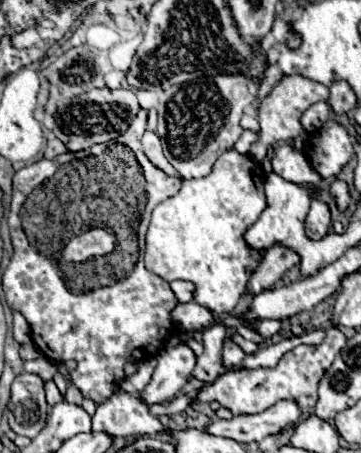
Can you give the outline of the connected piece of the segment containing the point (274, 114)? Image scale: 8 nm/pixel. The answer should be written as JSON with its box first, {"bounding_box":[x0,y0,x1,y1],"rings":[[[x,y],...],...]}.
{"bounding_box":[248,75,330,161],"rings":[[[294,75],[294,77],[284,77],[276,87],[274,91],[262,101],[260,109],[258,109],[258,121],[260,121],[260,127],[262,127],[262,133],[258,137],[258,143],[254,143],[254,147],[250,147],[248,155],[254,159],[254,161],[262,161],[266,157],[266,151],[270,145],[274,145],[276,141],[286,141],[286,139],[296,139],[298,133],[302,131],[302,125],[300,125],[300,115],[314,103],[318,101],[326,101],[330,97],[330,89],[328,87],[322,87],[322,83],[314,83],[306,77],[300,77],[300,75]]]}

